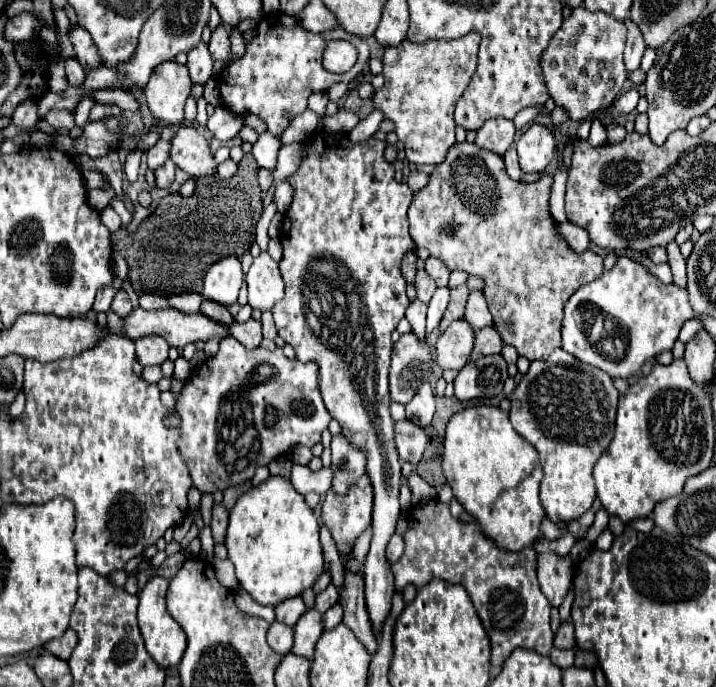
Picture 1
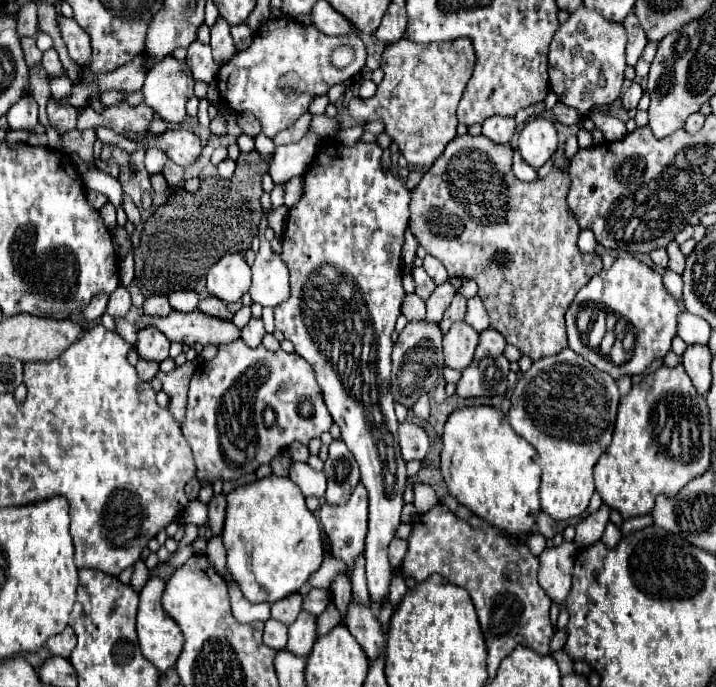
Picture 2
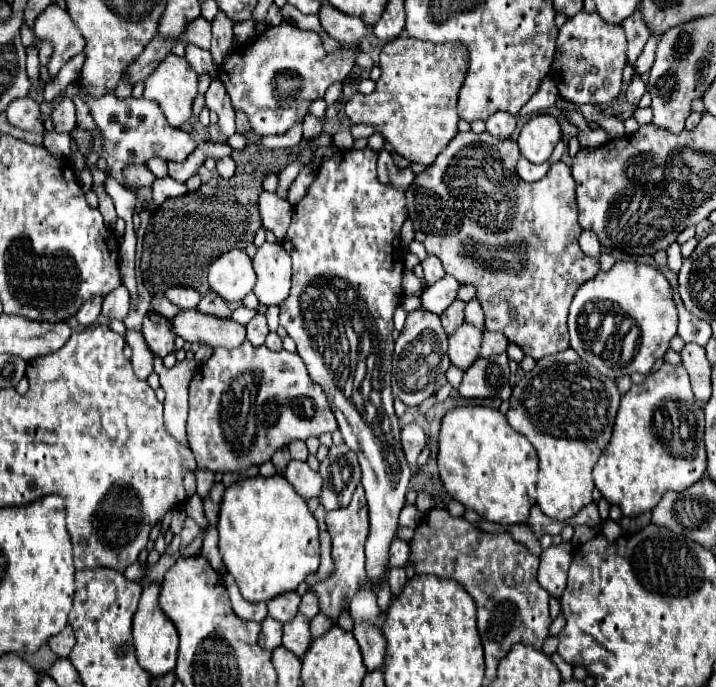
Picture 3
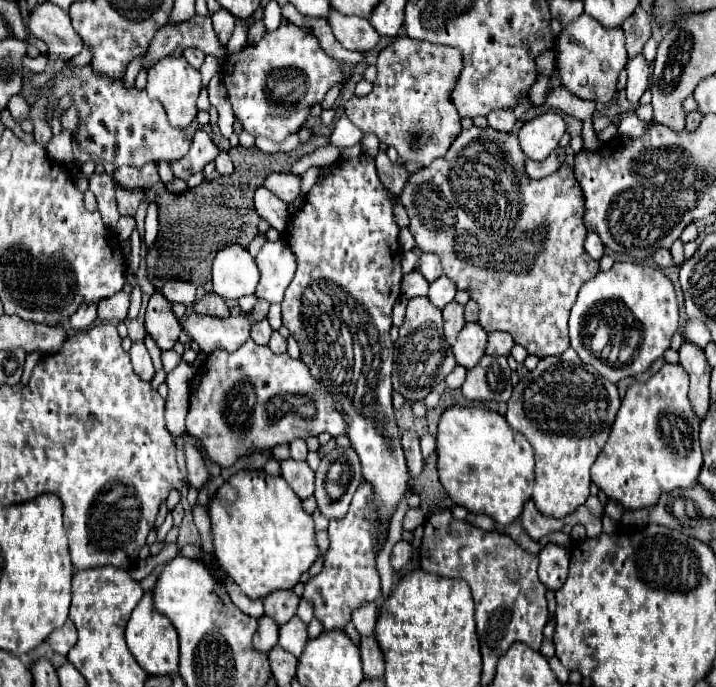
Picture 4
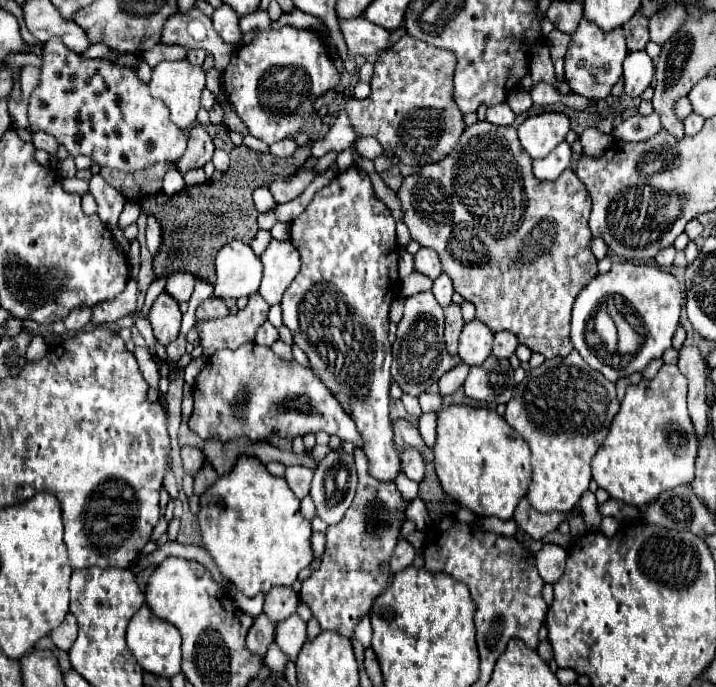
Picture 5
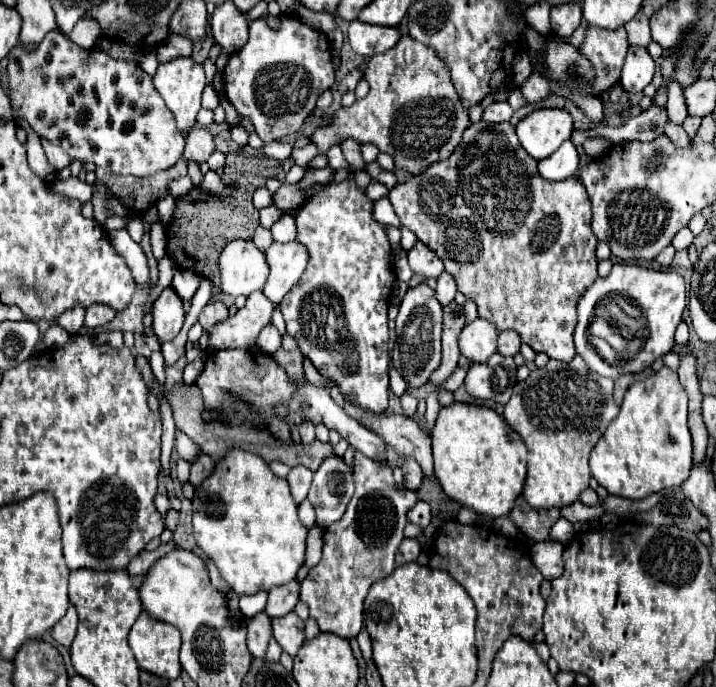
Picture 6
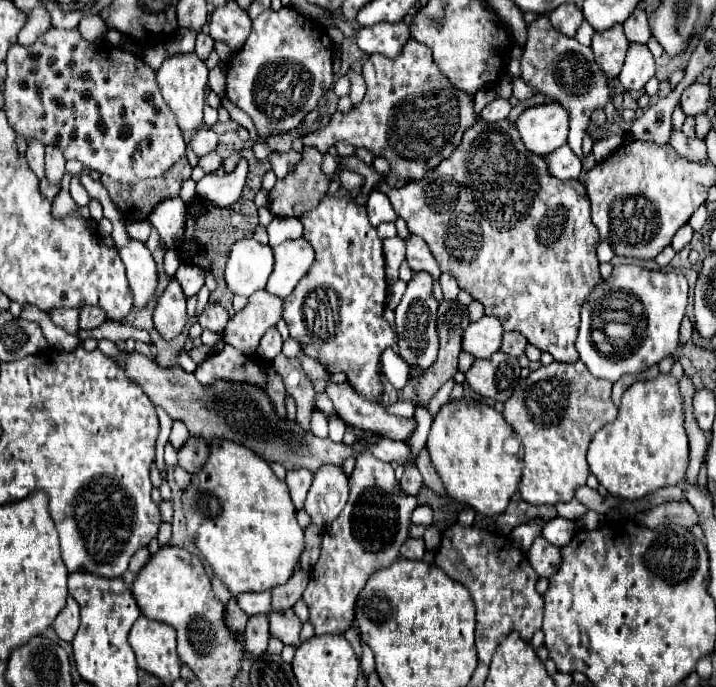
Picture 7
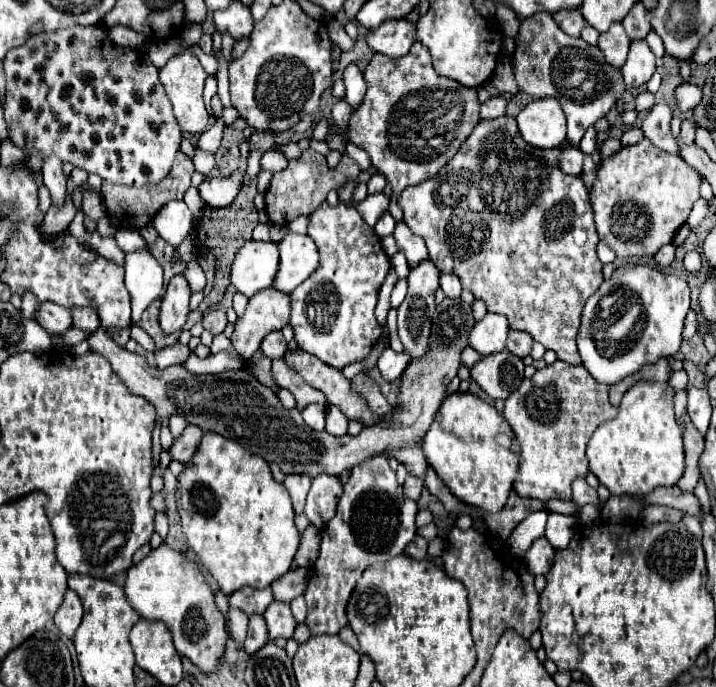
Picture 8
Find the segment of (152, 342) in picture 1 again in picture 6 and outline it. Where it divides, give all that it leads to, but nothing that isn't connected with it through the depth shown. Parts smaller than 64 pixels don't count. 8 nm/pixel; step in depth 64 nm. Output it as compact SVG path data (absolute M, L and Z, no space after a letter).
M168 286L152 308L152 320L154 320L154 334L160 342L170 342L178 336L182 322L184 322L184 310L182 300L174 296L174 290Z

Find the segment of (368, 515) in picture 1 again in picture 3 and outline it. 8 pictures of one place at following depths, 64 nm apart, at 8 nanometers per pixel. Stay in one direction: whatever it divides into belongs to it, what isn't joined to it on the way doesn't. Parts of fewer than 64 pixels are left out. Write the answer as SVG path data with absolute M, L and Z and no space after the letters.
M358 484L358 488L354 490L352 502L346 508L338 508L332 512L324 514L324 522L326 528L332 536L332 558L336 564L336 572L330 580L318 582L312 590L320 596L320 612L330 614L330 618L338 618L342 606L350 600L350 596L354 592L358 592L358 584L364 582L366 586L370 586L370 580L366 576L366 568L364 568L364 542L368 536L368 508L366 508L366 496L364 496L364 488Z

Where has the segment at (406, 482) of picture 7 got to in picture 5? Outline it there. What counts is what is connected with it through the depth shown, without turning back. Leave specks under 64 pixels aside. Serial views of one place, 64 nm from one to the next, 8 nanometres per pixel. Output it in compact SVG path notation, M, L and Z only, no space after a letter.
M406 448L402 452L402 470L410 480L414 480L414 482L422 480L422 476L424 476L424 460L422 460L422 454L416 448Z

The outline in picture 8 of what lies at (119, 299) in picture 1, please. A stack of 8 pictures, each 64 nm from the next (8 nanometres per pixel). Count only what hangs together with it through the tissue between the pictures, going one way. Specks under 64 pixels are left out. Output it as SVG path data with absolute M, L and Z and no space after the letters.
M72 308L72 312L74 312L74 328L88 330L88 332L100 328L98 312L94 312L94 308Z

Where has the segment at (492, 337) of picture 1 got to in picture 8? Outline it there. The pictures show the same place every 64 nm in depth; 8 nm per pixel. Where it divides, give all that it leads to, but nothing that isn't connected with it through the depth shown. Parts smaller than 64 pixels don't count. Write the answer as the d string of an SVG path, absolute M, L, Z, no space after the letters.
M510 330L508 332L508 340L506 340L506 350L524 358L530 354L530 348L532 348L532 342L530 336L526 336L526 332L518 332L518 330Z

